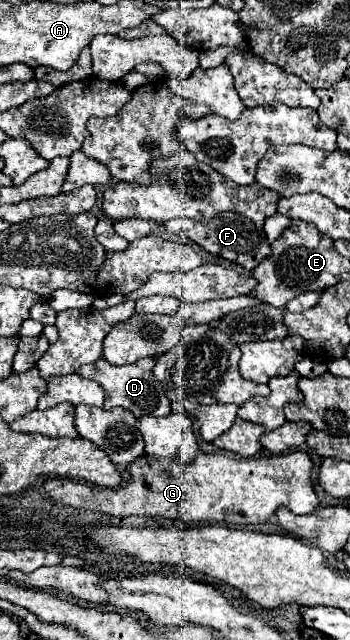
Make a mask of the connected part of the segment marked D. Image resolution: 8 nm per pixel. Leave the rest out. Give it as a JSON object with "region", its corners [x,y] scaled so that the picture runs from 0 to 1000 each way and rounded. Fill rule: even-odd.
{"region":[[[417,558],[400,561],[377,570],[349,570],[349,573],[326,573],[314,570],[303,561],[280,561],[263,570],[234,570],[234,577],[223,577],[223,586],[246,589],[246,592],[269,592],[274,598],[286,598],[303,611],[303,639],[320,636],[354,636],[366,642],[377,642],[389,652],[411,652],[411,648],[440,648],[440,652],[463,652],[486,645],[486,627],[463,608],[463,602],[451,598],[451,592],[434,586],[440,577],[440,561]]]}

